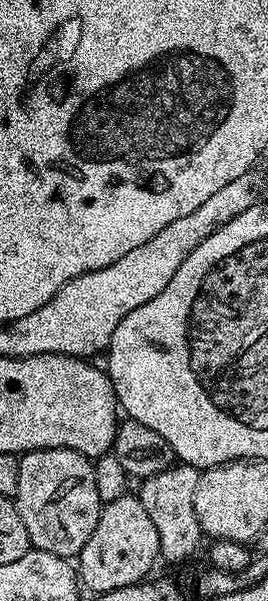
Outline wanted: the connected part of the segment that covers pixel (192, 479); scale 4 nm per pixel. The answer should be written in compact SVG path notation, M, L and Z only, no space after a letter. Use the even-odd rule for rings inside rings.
M173 463L166 471L158 471L158 475L142 480L138 496L146 515L150 515L158 530L158 547L163 560L184 561L200 545L202 534L198 515L194 515L194 495L198 491L200 475L201 470L194 465Z

